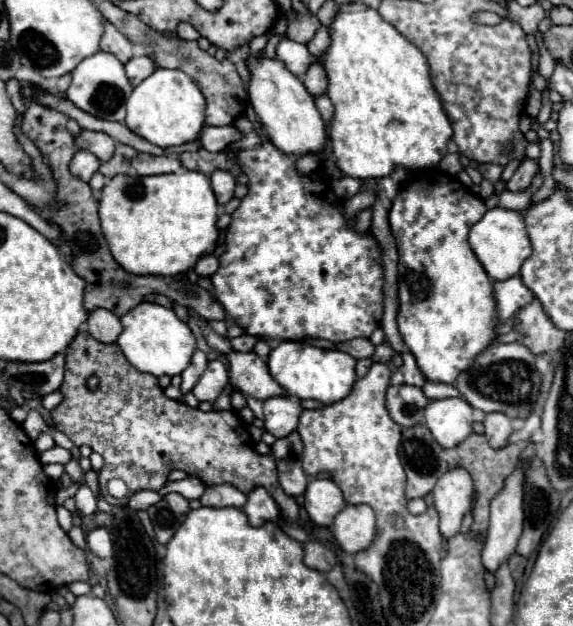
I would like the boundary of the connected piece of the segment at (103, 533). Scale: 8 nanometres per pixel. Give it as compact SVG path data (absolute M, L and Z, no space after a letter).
M99 527L99 529L93 529L87 533L87 545L89 549L101 557L101 559L109 559L113 557L113 543L111 543L111 535L107 529Z

